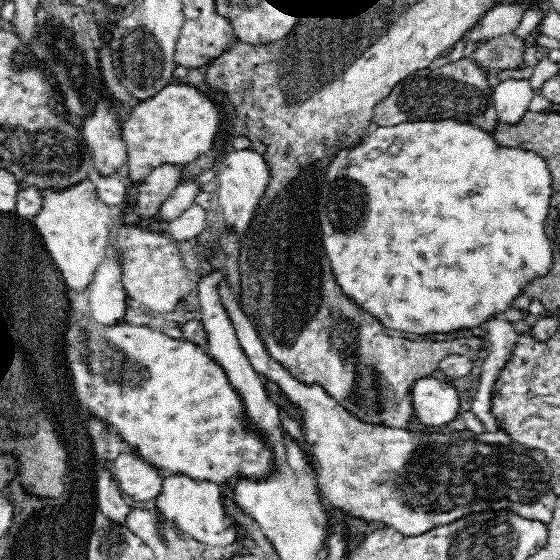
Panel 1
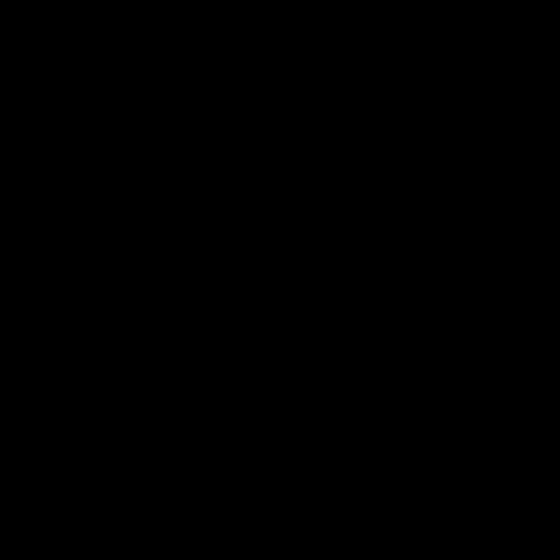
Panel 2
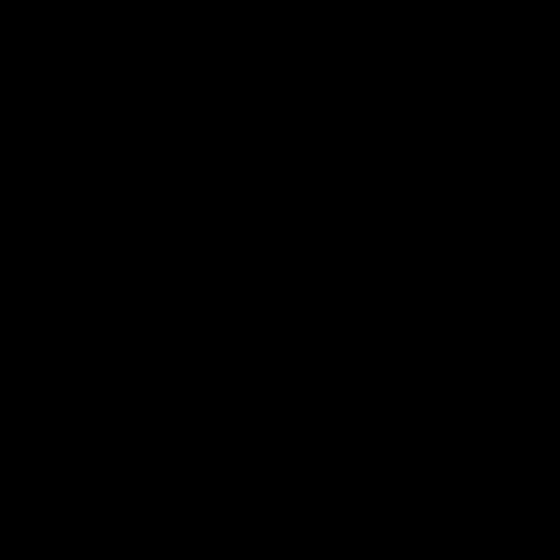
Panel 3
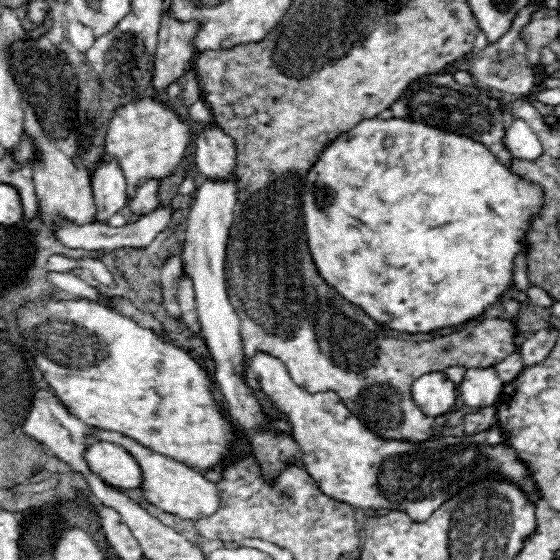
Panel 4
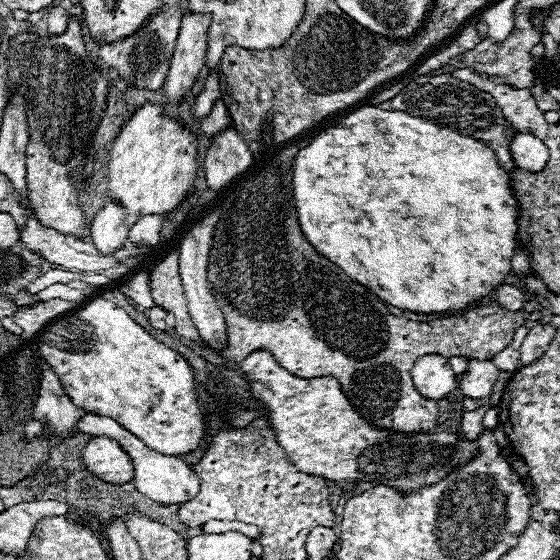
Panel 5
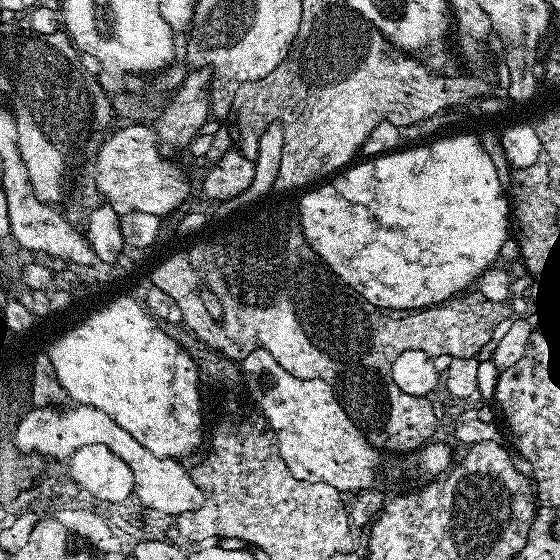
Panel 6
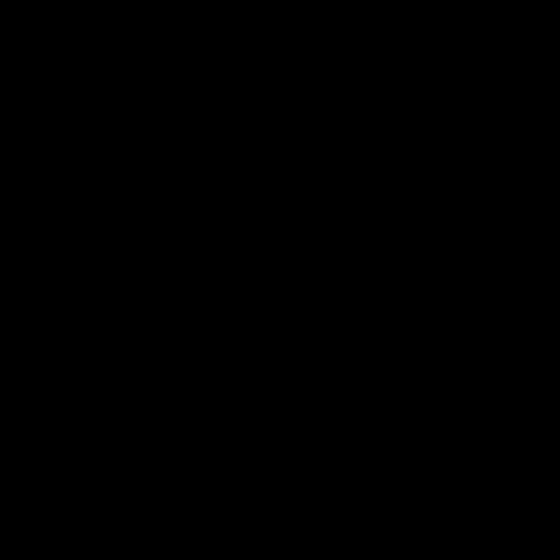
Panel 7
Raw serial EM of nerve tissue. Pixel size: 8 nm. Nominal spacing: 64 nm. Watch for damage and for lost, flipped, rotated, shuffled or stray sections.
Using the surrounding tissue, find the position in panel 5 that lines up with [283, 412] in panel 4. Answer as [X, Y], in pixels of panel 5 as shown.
[270, 398]

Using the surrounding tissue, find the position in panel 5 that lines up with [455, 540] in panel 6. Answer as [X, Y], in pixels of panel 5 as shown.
[443, 532]

